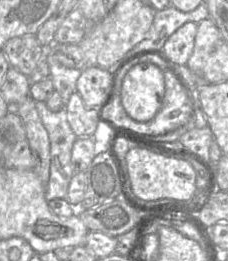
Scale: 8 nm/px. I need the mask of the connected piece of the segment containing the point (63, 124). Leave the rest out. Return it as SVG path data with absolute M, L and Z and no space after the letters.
M35 102L38 113L46 128L50 140L51 159L63 166L67 176L73 176L71 152L78 137L71 129L67 120L65 108L60 111L50 111L45 102Z

